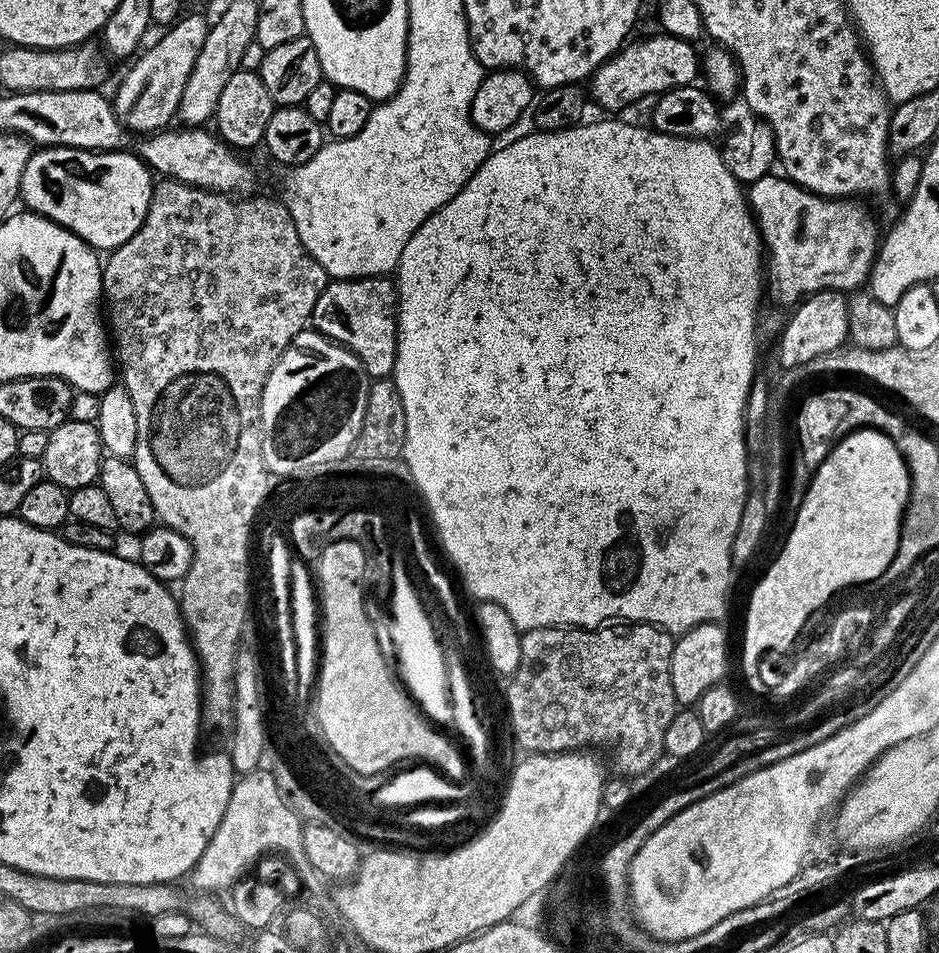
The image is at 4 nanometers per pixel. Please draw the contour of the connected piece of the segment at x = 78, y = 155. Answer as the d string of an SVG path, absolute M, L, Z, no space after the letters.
M45 148L33 151L22 174L20 196L31 211L68 228L94 250L111 250L122 246L142 226L148 213L154 187L154 176L139 156L128 150L87 152L81 148Z

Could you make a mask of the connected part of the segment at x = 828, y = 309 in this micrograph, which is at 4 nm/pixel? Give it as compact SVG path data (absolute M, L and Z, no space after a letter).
M841 291L816 292L807 295L791 309L792 317L780 329L776 356L780 359L781 369L797 368L822 354L845 347L849 343L847 324L848 296Z

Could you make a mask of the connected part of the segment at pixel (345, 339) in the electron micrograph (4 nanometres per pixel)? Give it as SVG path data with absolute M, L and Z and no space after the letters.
M388 276L357 280L329 279L322 294L318 294L318 302L314 302L310 324L327 340L351 350L372 380L383 380L391 377L394 358L398 354L397 303L396 286Z

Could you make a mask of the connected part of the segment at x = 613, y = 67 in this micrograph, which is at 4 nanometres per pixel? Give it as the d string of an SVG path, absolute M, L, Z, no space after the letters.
M657 35L625 43L620 51L596 67L586 88L591 103L593 100L598 107L605 108L608 111L605 113L620 114L627 104L632 104L643 96L656 98L661 92L697 83L702 72L702 56L700 52L696 53L696 44L682 37Z

